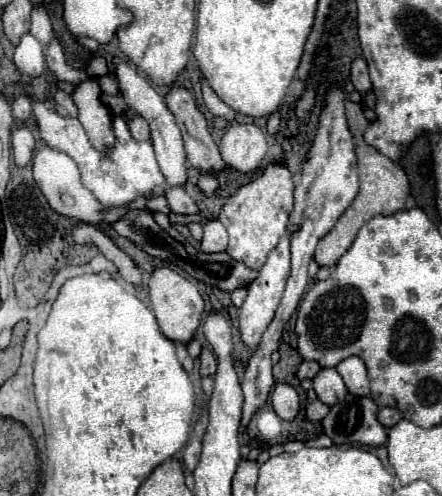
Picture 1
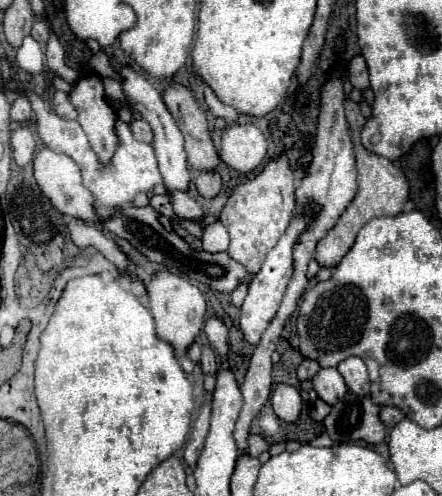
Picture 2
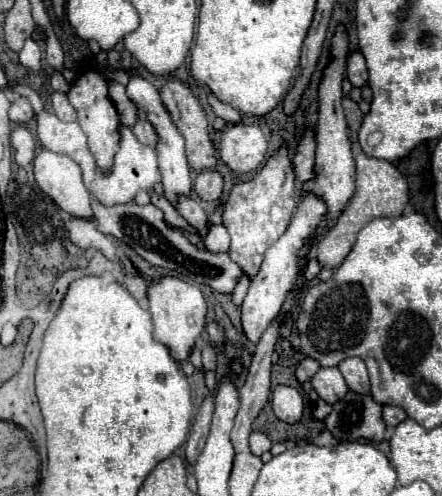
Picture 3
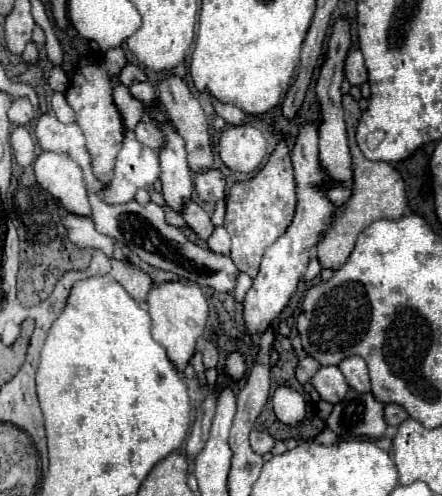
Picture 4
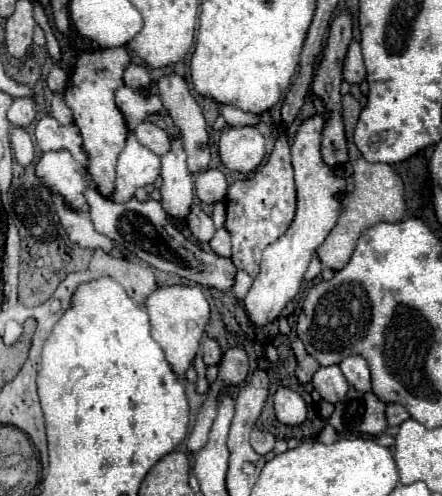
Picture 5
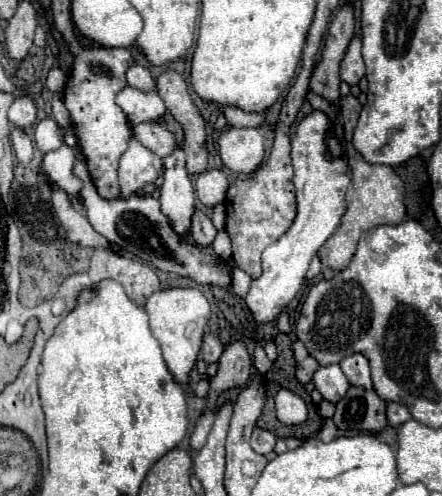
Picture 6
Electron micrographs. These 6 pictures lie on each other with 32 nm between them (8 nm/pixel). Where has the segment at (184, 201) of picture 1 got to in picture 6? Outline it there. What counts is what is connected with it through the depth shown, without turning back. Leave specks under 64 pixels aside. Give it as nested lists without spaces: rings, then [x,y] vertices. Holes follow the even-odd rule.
[[[196,210],[192,216],[192,238],[200,246],[210,246],[216,238],[216,228],[212,226],[210,218],[200,210]]]

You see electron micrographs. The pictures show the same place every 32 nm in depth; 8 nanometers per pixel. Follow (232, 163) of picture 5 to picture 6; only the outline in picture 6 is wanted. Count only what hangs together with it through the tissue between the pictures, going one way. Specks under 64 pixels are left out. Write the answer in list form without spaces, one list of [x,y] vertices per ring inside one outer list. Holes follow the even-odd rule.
[[[226,128],[218,140],[220,158],[232,172],[250,174],[264,160],[264,138],[256,128]]]

